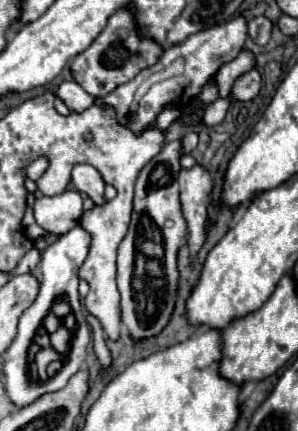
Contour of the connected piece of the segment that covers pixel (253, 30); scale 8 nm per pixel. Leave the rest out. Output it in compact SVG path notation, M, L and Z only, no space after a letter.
M263 16L253 18L253 20L249 20L249 38L253 42L257 42L259 46L265 46L269 42L269 38L271 38L271 28L273 26L271 26L271 22L267 18L263 18Z

